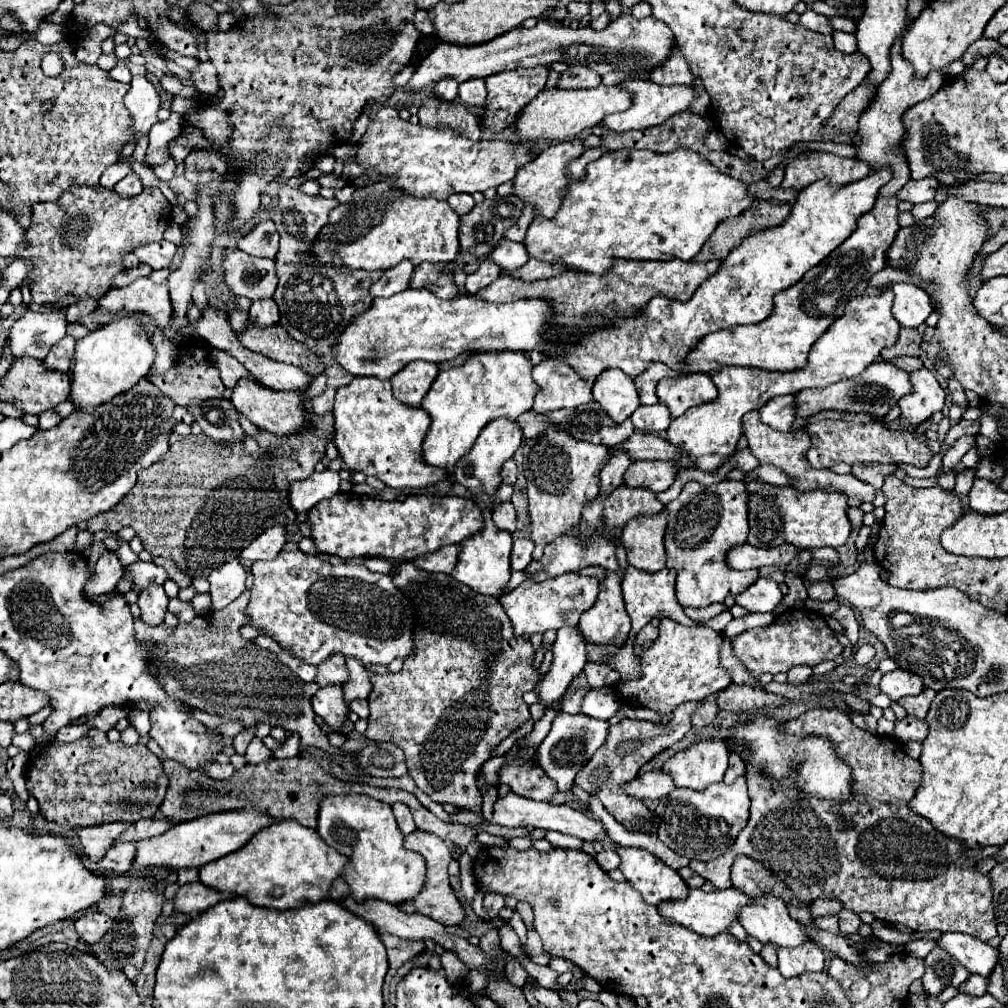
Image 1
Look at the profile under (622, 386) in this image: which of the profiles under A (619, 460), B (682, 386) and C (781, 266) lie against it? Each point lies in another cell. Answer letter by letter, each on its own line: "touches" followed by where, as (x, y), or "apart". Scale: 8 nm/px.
A: apart
B: apart
C: touches (618, 369)

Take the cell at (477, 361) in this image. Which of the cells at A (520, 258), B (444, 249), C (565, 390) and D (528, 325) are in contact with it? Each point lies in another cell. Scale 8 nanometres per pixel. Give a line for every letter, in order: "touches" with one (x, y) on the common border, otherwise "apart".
A: apart
B: apart
C: touches (537, 384)
D: touches (497, 351)

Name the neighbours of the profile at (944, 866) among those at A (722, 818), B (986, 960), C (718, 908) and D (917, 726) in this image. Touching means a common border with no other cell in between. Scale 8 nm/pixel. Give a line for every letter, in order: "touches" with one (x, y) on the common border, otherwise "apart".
A: touches (740, 830)
B: touches (968, 935)
C: touches (724, 889)
D: touches (898, 739)

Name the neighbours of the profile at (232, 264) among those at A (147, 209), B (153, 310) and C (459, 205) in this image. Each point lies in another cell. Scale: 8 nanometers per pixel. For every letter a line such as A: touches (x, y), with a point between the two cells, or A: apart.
A: apart
B: apart
C: apart

